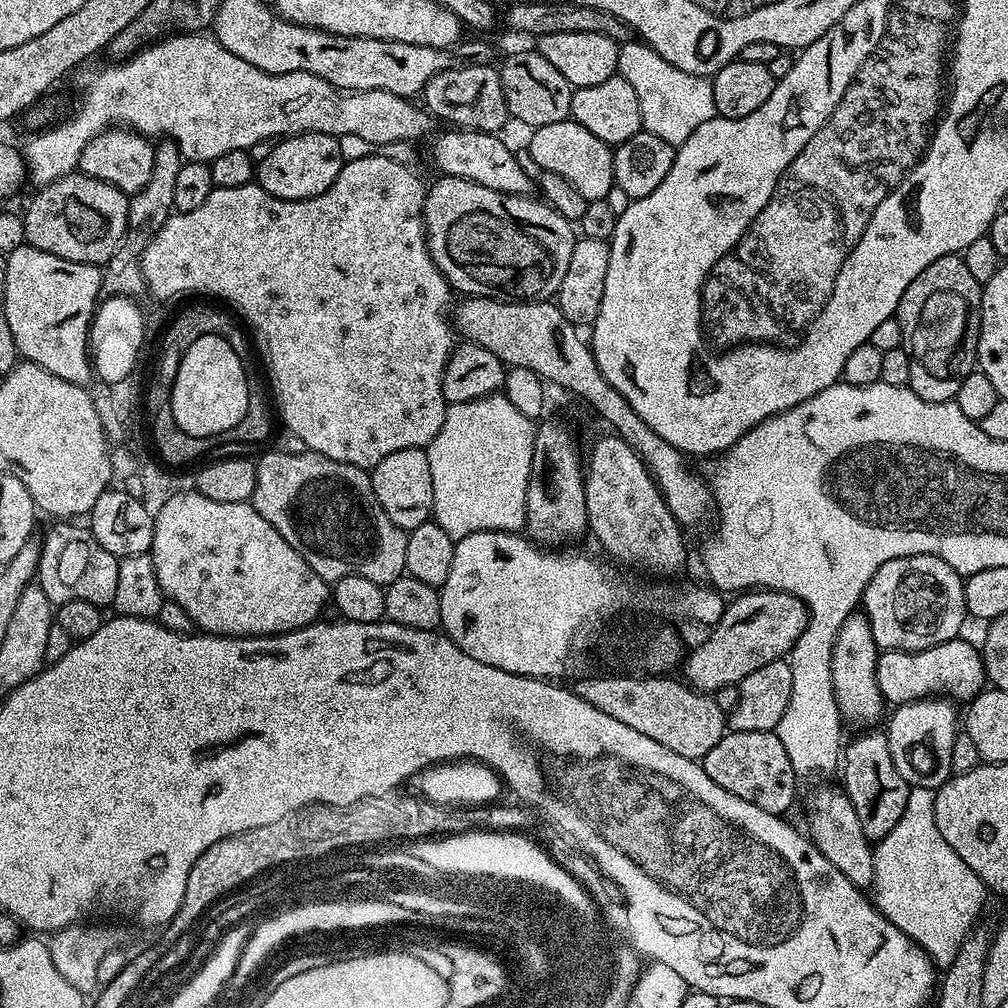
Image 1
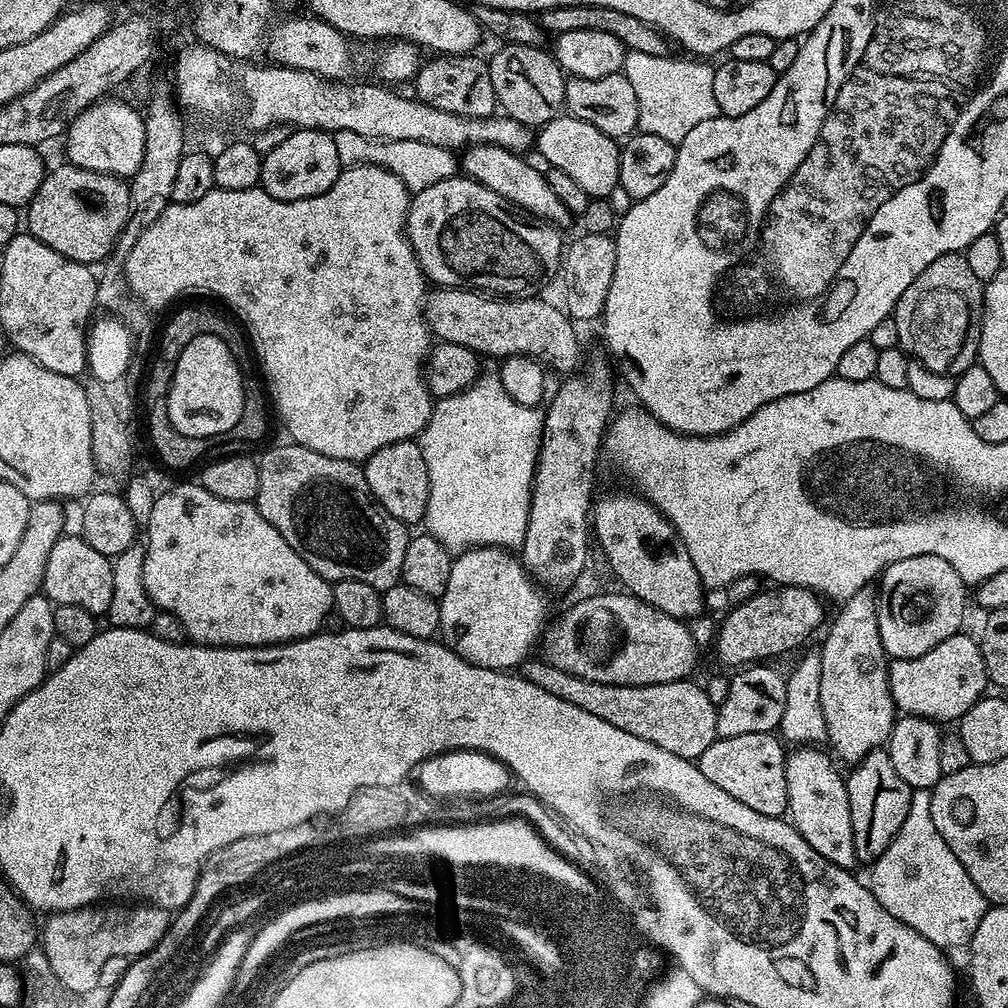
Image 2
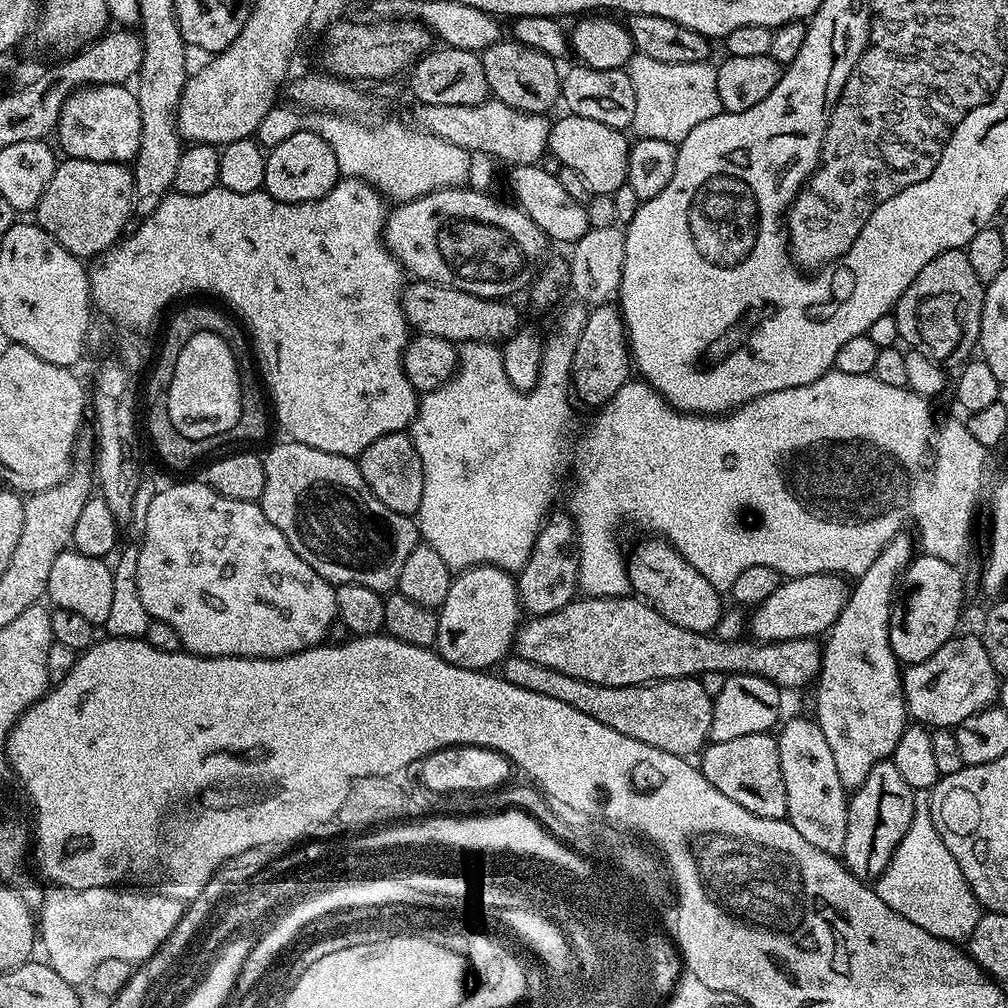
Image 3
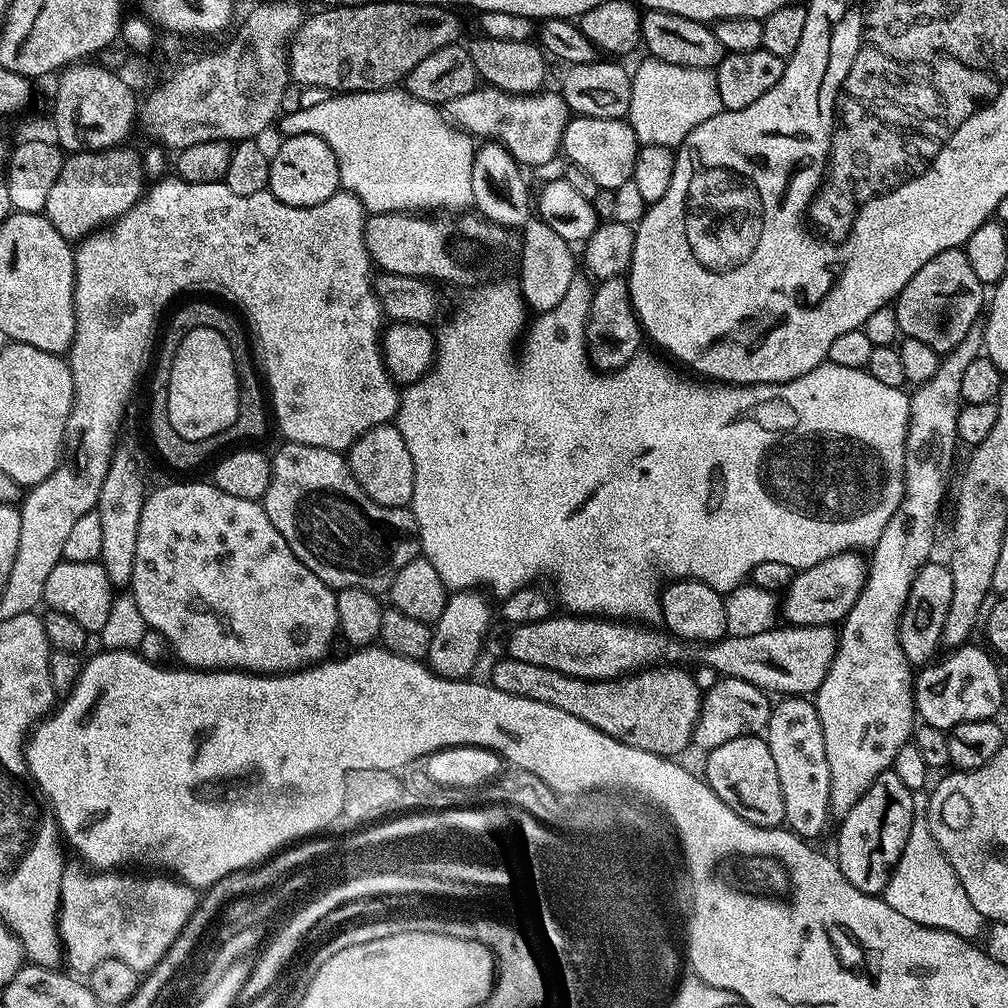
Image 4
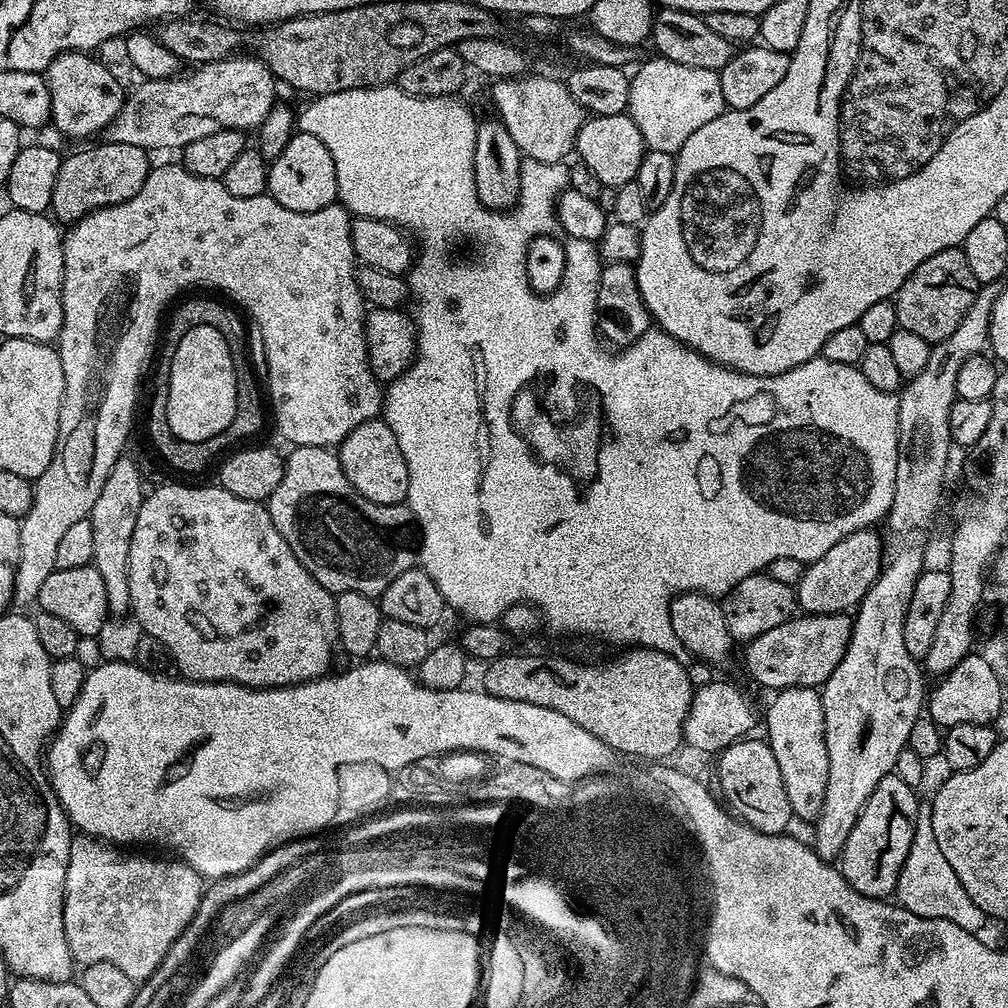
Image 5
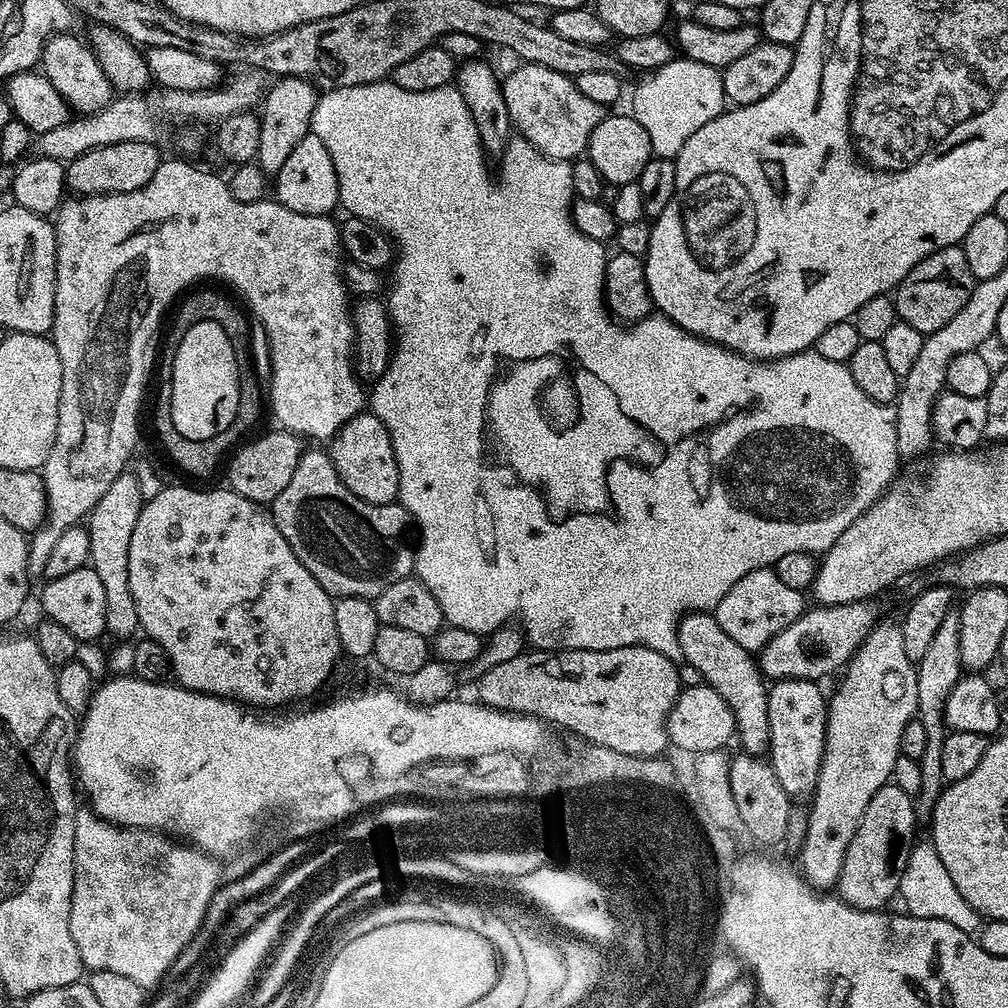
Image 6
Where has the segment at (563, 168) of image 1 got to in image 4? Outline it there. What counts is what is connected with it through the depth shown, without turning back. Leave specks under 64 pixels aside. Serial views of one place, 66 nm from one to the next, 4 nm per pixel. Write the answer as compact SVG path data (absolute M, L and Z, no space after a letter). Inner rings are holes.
M573 115L568 121L560 143L562 156L568 164L578 166L598 182L600 189L617 188L632 178L634 162L641 150L641 143L636 139L635 127L627 119L590 118Z

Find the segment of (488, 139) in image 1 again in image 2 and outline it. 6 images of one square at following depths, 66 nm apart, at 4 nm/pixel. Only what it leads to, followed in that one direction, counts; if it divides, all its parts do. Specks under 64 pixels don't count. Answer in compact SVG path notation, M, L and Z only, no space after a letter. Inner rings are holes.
M474 144L463 149L462 168L479 184L494 190L494 194L502 194L502 198L514 202L546 224L565 226L564 224L573 223L572 213L566 210L566 206L562 206L562 198L554 194L547 175L543 171L539 172L534 165L527 164L524 158L521 153L511 152L502 146Z

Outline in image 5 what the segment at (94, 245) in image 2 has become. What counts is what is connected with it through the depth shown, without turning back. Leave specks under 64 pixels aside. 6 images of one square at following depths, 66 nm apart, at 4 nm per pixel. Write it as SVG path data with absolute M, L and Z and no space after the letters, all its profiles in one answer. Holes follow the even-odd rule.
M101 142L93 148L84 148L73 156L65 155L60 162L58 182L54 182L54 198L51 215L61 225L71 226L87 212L114 206L134 198L146 182L150 171L149 153L138 146L126 146L122 142Z

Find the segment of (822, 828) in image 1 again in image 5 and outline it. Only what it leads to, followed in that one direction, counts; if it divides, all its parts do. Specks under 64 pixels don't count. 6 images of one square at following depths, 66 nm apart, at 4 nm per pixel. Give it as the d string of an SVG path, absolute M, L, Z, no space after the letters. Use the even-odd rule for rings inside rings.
M781 688L768 704L768 736L766 743L774 750L774 759L786 786L786 798L790 798L790 810L797 821L815 822L822 810L822 798L826 794L826 778L830 770L830 758L826 754L826 722L822 710L822 698L815 688Z

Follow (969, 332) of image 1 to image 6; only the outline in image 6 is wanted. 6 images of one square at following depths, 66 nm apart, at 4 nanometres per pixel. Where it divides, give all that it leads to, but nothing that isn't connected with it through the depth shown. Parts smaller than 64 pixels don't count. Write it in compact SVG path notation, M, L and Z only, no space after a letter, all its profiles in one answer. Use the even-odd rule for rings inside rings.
M951 244L942 250L934 250L934 254L922 258L922 262L918 262L918 266L914 266L914 270L910 270L894 289L897 317L925 334L942 330L942 326L966 306L977 283L974 274L970 274L963 247Z

